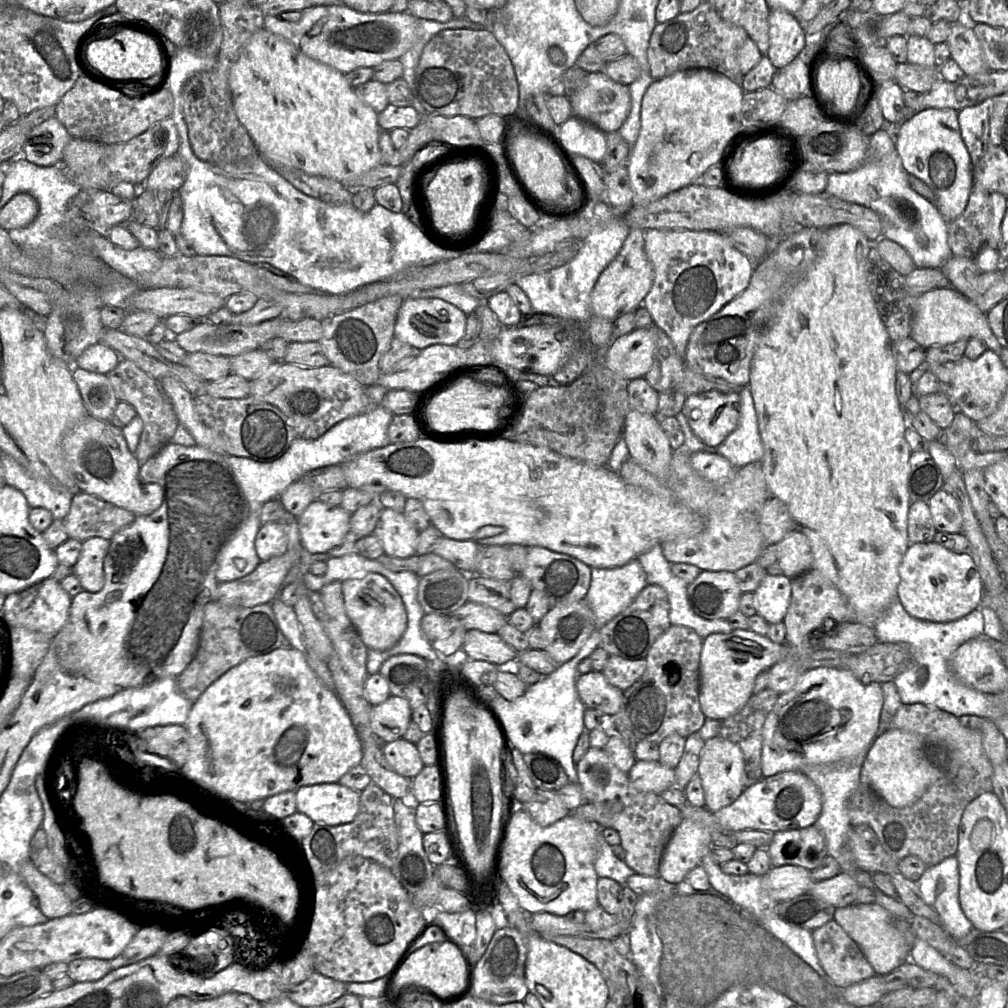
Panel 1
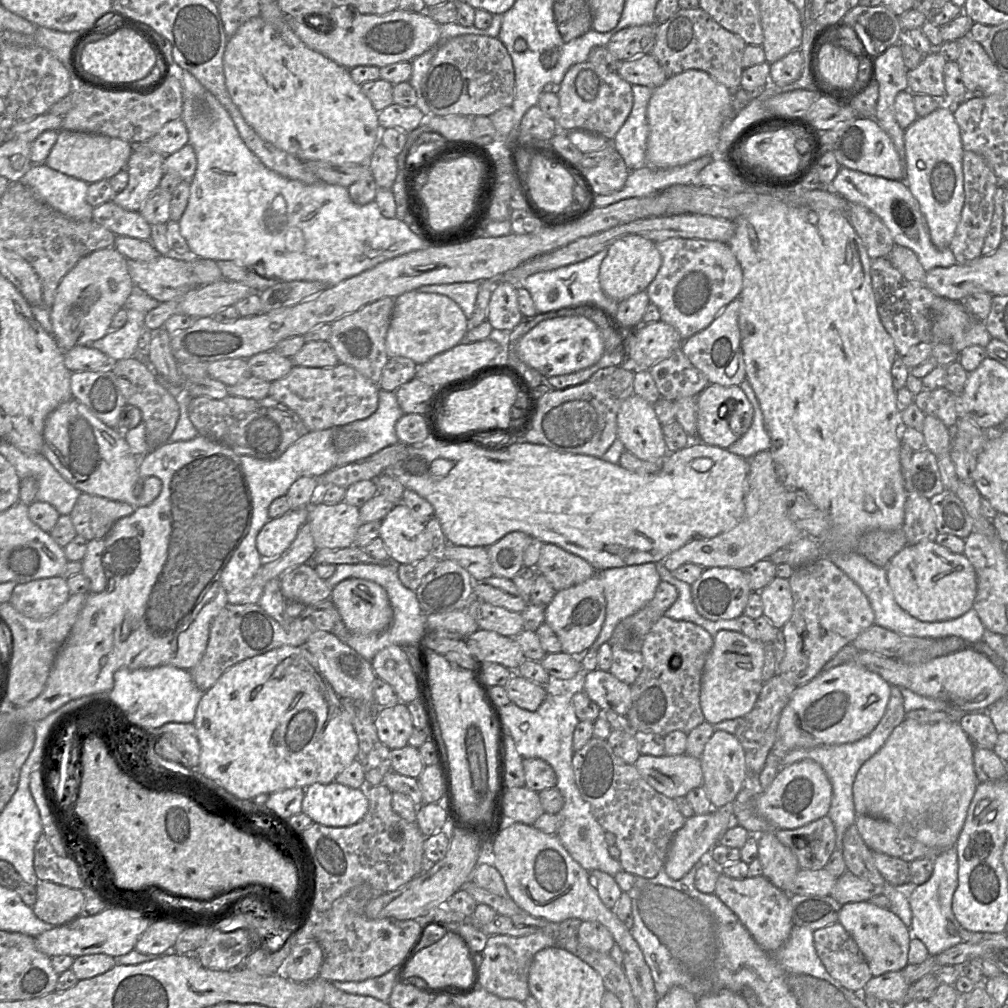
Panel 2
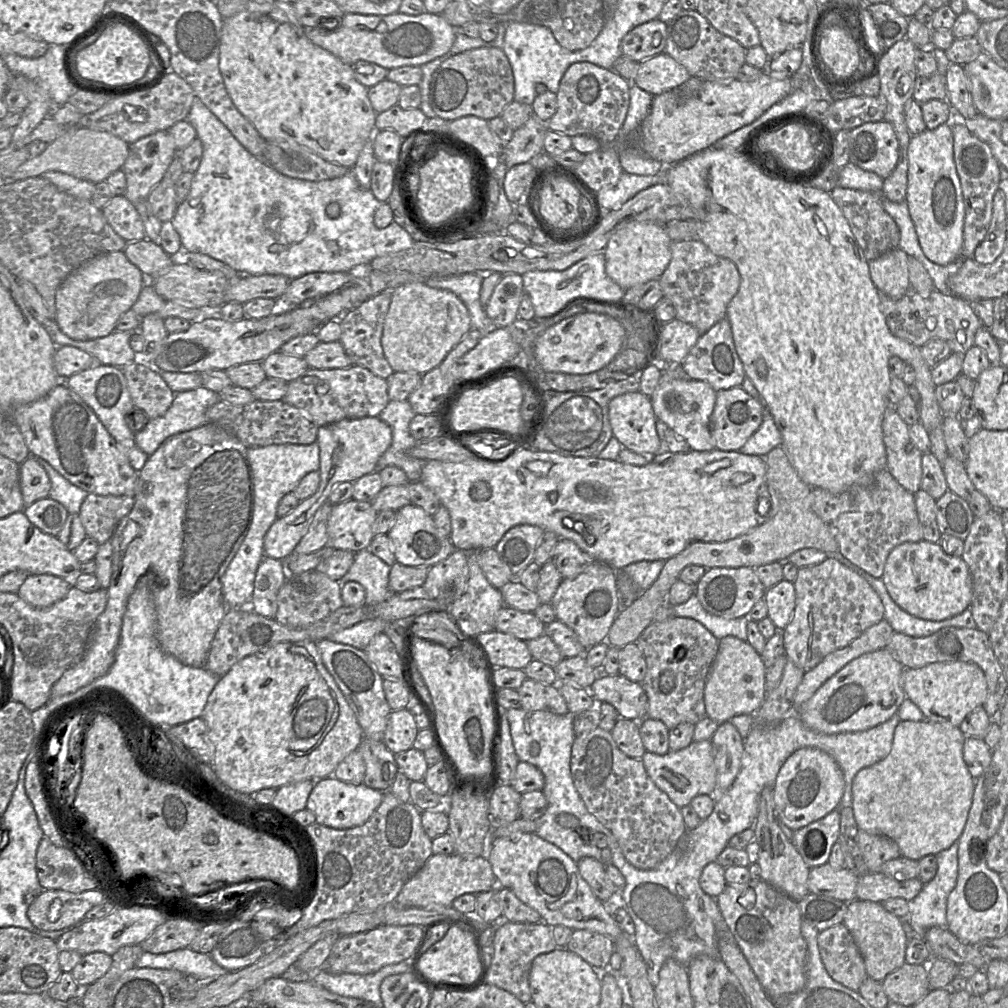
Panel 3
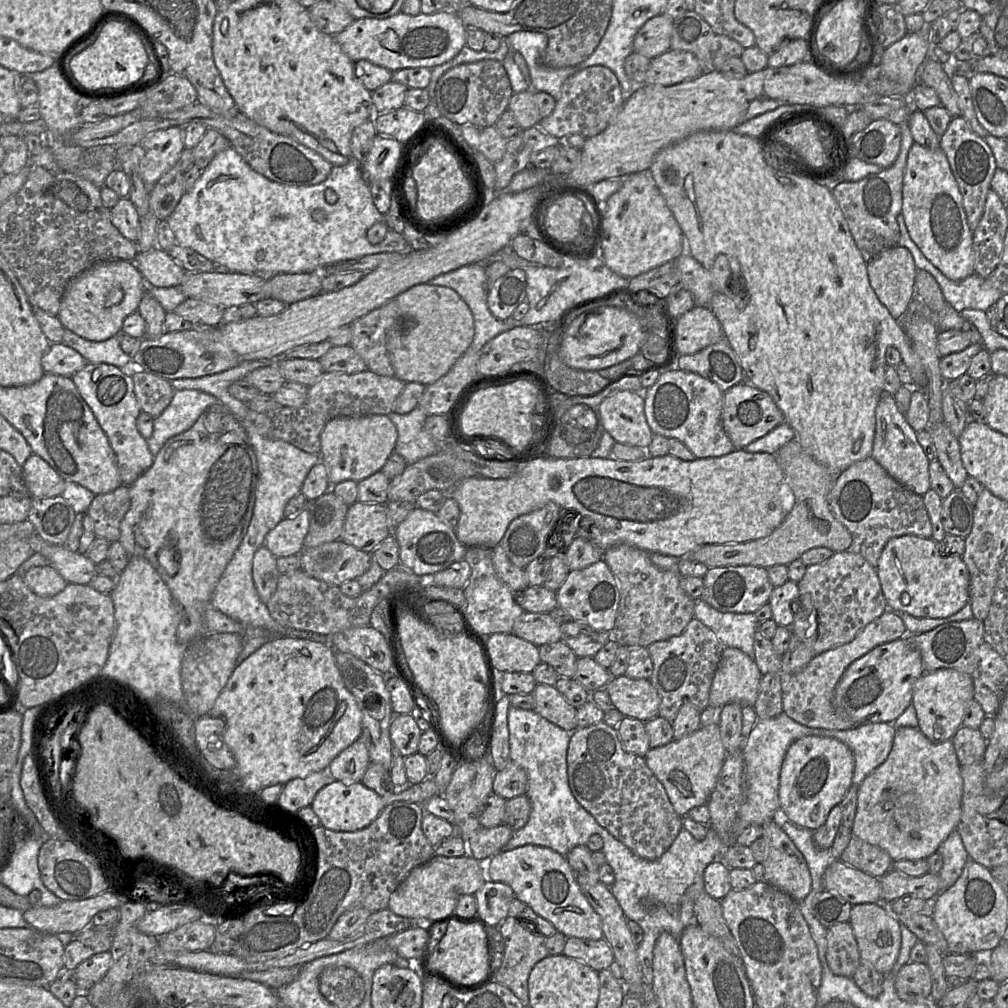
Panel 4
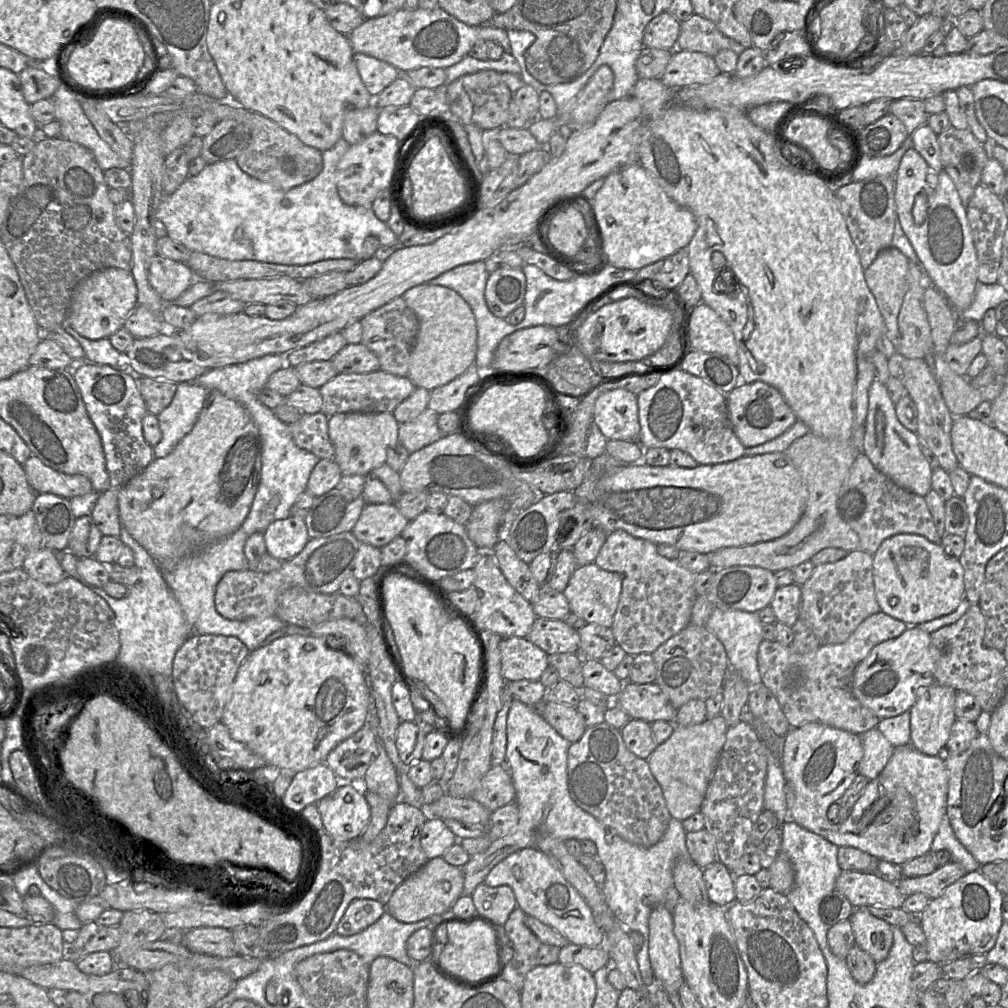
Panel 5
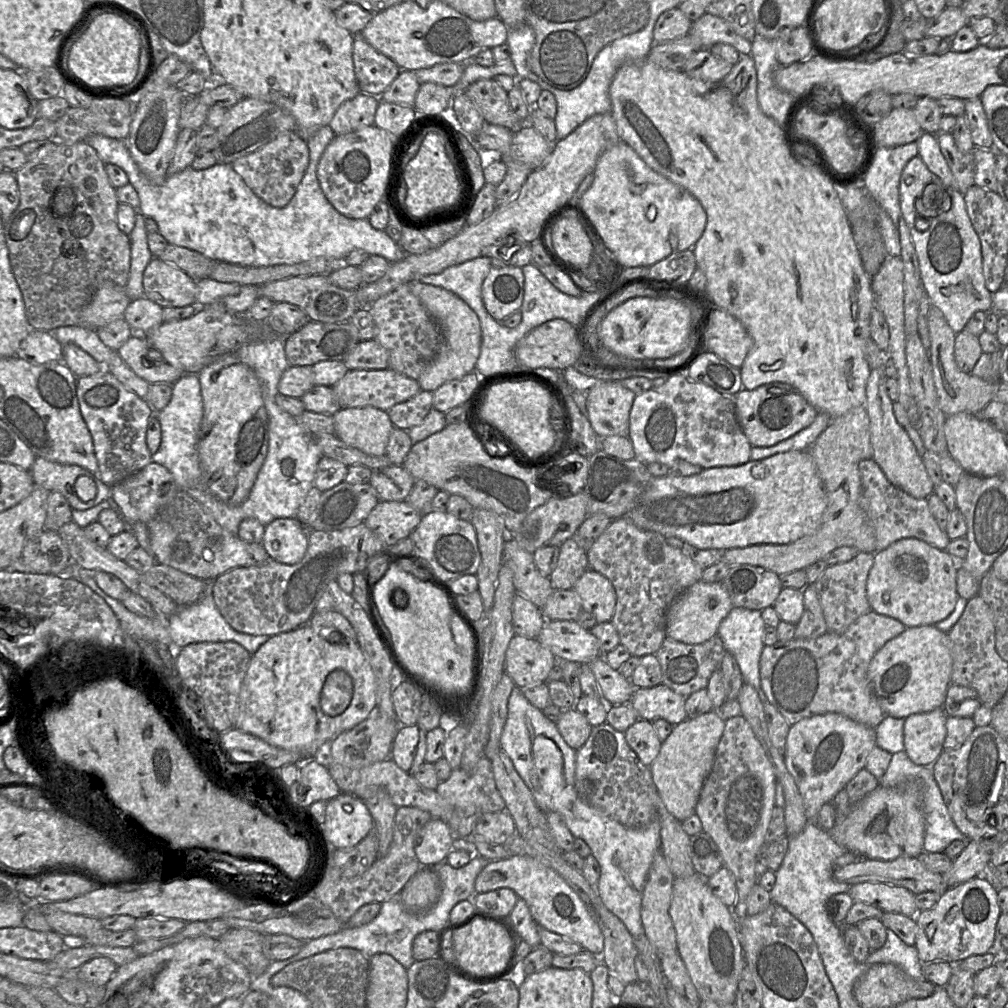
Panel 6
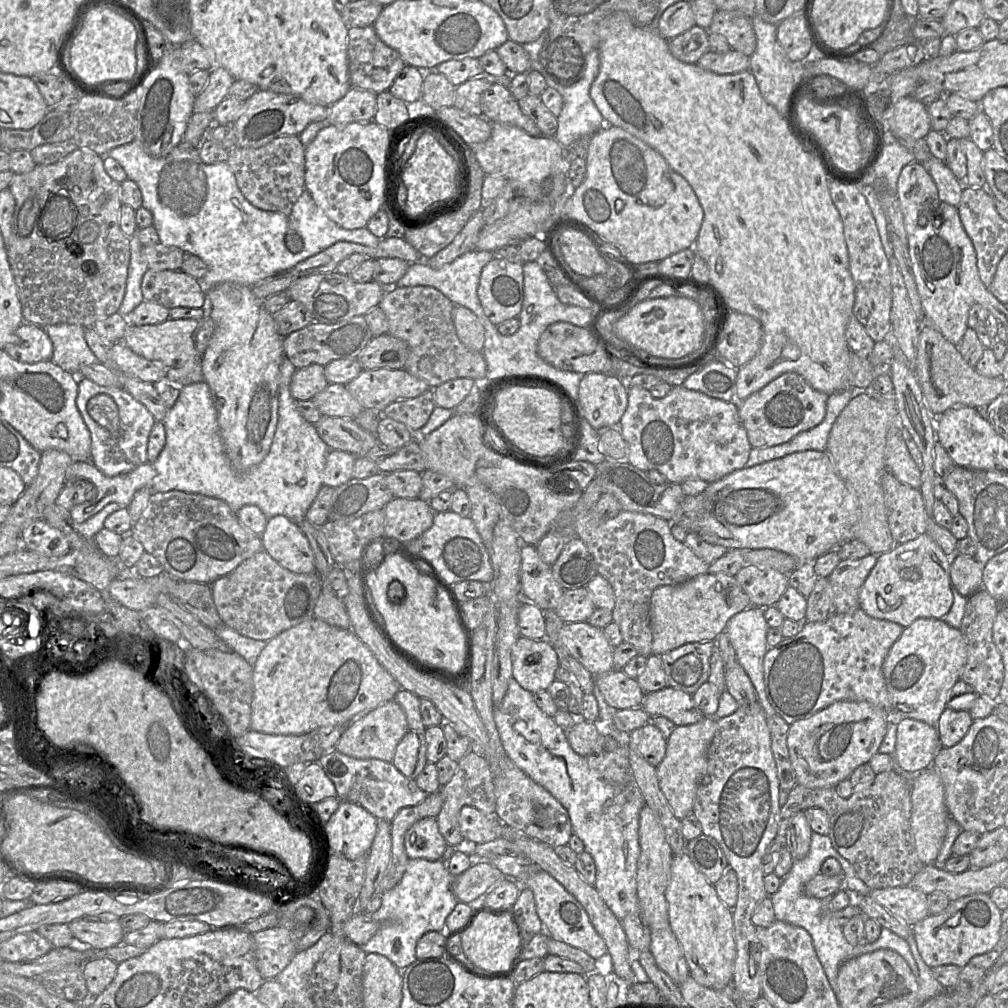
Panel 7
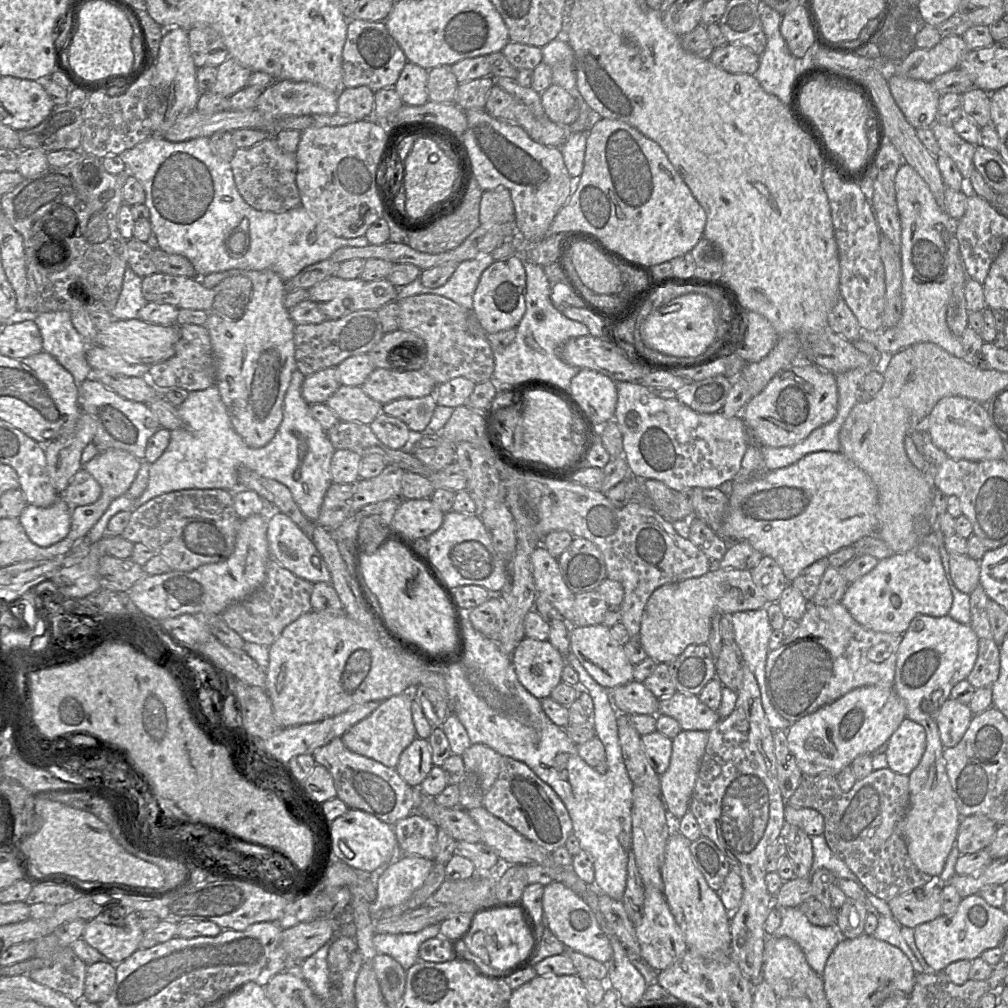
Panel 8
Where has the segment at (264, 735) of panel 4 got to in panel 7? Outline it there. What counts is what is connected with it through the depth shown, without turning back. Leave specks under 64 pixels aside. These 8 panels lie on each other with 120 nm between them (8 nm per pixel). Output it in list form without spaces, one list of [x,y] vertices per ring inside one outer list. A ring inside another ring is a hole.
[[[317,618],[293,626],[267,641],[253,666],[253,684],[250,730],[280,735],[301,735],[321,727],[349,724],[365,712],[393,700],[401,689],[350,628],[335,627]]]

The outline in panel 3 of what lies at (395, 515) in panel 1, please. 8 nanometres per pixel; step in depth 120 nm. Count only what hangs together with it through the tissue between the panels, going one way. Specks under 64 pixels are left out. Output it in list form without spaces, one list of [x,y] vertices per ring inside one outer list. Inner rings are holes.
[[[413,504],[397,511],[395,523],[386,535],[390,540],[396,562],[405,566],[430,568],[446,559],[455,550],[449,537],[435,526],[433,517]]]

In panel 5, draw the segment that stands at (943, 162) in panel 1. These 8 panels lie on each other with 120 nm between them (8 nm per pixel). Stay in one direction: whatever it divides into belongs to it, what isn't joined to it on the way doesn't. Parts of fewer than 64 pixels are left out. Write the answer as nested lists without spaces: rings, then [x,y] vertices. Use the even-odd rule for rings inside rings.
[[[913,147],[903,155],[896,172],[895,205],[901,227],[922,263],[932,285],[944,294],[953,309],[959,314],[959,312],[970,306],[974,299],[975,287],[978,282],[978,260],[973,235],[966,216],[966,208],[961,202],[954,182],[944,169],[938,172],[931,169],[925,159]],[[919,193],[926,194],[928,208],[925,220],[921,224],[916,224],[912,209],[915,197]]]

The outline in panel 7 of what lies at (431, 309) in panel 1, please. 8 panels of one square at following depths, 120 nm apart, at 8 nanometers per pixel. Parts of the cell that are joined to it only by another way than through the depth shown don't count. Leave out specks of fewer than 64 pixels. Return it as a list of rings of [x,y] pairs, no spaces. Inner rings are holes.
[[[454,305],[452,320],[459,340],[469,349],[482,352],[485,330],[478,317],[470,309]]]

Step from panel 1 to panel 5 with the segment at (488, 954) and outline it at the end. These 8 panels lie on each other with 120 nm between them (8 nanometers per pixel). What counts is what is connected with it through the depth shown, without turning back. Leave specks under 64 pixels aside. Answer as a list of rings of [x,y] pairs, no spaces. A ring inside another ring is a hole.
[[[515,907],[503,926],[500,925],[503,938],[508,938],[513,948],[513,956],[507,960],[501,979],[507,981],[520,992],[527,973],[536,966],[536,956],[542,944],[538,937],[526,926],[526,914]]]

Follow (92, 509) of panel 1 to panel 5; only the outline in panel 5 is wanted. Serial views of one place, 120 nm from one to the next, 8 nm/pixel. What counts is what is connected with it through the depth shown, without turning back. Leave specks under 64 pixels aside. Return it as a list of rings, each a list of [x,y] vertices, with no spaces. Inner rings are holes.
[[[109,488],[99,493],[96,505],[90,515],[103,536],[120,536],[118,492],[119,488]]]

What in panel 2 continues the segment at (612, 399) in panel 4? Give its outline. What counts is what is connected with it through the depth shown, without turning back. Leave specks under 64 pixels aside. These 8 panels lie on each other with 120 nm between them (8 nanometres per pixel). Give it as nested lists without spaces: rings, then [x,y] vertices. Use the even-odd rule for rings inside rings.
[[[635,394],[627,398],[618,411],[617,438],[623,443],[624,450],[644,461],[662,460],[669,453],[653,404]]]

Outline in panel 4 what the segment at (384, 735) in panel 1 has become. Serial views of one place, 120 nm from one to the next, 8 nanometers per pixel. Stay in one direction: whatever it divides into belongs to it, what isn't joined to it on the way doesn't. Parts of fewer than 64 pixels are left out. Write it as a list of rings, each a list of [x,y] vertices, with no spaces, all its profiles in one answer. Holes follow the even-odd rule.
[[[397,714],[389,725],[392,745],[403,757],[418,752],[421,733],[411,714]]]

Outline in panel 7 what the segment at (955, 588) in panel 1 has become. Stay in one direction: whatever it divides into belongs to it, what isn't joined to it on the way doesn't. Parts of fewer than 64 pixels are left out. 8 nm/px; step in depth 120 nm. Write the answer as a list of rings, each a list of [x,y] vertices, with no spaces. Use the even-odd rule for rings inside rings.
[[[924,533],[914,540],[898,544],[889,552],[876,556],[876,564],[865,580],[859,595],[860,609],[868,616],[895,622],[907,628],[918,618],[942,619],[950,611],[953,604],[951,557],[945,555],[928,534]]]

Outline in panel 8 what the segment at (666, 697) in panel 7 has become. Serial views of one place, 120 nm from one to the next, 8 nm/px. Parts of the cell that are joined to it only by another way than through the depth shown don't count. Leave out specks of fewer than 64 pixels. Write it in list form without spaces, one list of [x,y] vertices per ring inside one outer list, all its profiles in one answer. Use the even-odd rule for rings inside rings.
[[[679,691],[659,699],[658,714],[673,717],[682,730],[710,731],[720,720],[718,712],[704,704],[698,695]]]

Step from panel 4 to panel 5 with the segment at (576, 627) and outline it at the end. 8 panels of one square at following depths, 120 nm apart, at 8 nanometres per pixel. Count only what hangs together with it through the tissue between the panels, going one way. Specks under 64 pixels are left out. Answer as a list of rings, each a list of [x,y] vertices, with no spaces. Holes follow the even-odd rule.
[[[589,623],[577,630],[580,637],[580,656],[583,659],[600,660],[616,645],[612,629]]]

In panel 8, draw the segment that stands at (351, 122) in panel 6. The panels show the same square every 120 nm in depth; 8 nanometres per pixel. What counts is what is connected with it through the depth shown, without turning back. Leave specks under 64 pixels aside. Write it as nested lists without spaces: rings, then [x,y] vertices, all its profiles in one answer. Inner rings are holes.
[[[367,86],[342,88],[338,92],[337,112],[355,120],[372,117],[374,92]]]

